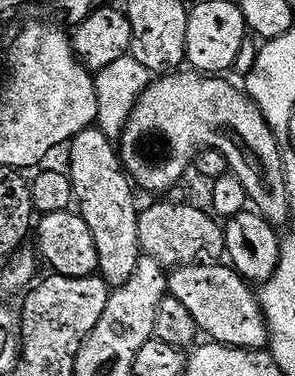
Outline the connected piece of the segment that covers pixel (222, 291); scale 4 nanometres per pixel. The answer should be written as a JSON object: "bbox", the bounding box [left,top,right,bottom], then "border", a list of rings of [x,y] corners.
{"bbox":[176,264,267,350],"border":[[[216,264],[208,270],[186,270],[180,278],[176,278],[178,301],[192,316],[195,327],[207,334],[207,339],[221,342],[223,346],[256,350],[267,345],[267,325],[259,299],[255,291],[249,289],[253,290],[246,279],[226,264]]]}

